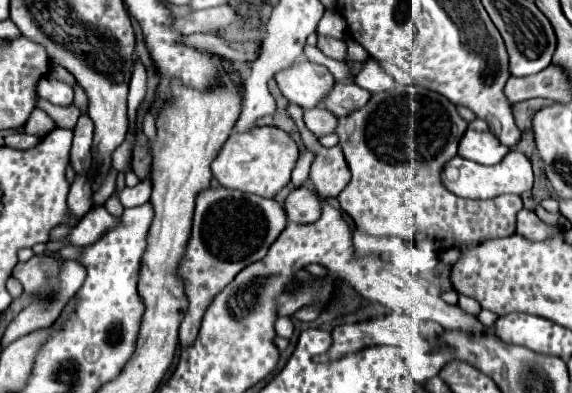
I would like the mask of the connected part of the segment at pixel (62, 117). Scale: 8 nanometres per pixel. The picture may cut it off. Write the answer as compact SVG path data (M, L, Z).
M72 104L72 106L66 106L66 108L56 108L56 110L46 110L46 114L56 122L56 126L60 128L74 128L78 116L80 116L80 110Z

